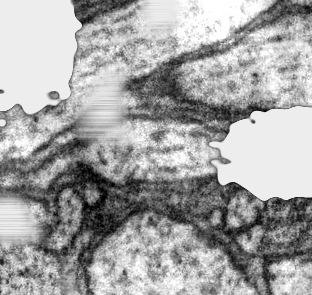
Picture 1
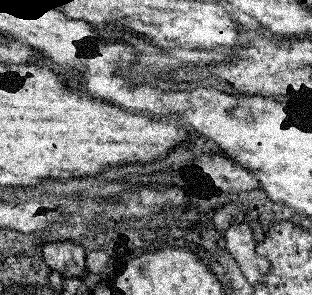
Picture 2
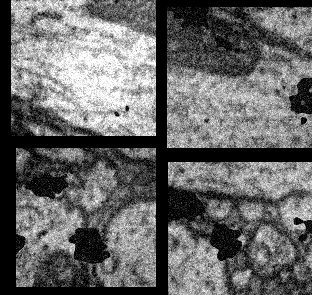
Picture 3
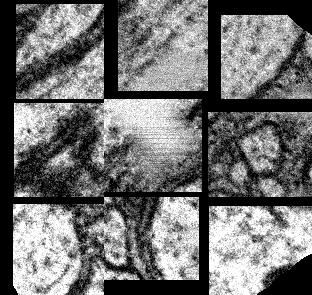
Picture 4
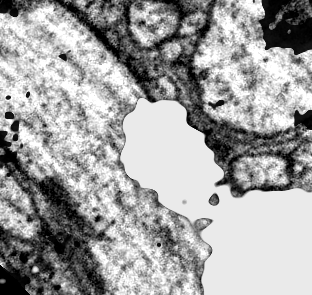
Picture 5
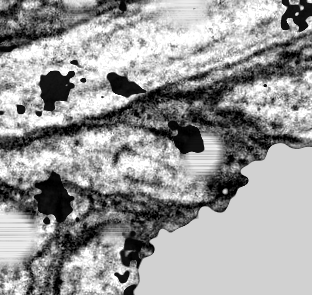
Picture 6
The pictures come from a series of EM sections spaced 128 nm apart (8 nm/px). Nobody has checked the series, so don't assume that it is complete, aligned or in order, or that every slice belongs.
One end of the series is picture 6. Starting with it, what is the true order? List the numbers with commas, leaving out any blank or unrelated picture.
6, 1, 2, 4, 5, 3

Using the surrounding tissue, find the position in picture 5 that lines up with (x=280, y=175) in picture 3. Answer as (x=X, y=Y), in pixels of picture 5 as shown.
(x=95, y=71)

